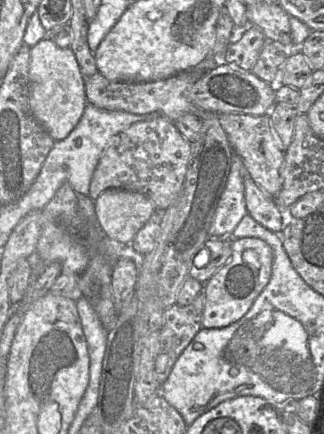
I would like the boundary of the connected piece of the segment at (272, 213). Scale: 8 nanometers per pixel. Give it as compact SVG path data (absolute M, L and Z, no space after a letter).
M248 174L244 176L244 185L248 214L270 231L281 233L282 216L275 198L264 192Z

